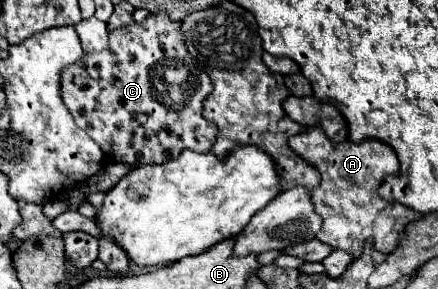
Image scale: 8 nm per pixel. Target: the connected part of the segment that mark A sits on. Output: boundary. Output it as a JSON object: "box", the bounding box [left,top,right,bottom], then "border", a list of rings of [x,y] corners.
{"box":[288,125,422,257],"border":[[[312,125],[304,133],[290,137],[288,143],[300,157],[304,157],[320,171],[320,183],[318,189],[314,189],[312,199],[316,213],[320,213],[324,219],[322,229],[316,233],[322,243],[358,257],[364,243],[372,237],[378,251],[390,253],[402,241],[406,225],[422,217],[416,211],[398,209],[378,195],[378,187],[382,185],[384,177],[400,173],[396,153],[386,143],[378,139],[354,143],[348,139],[346,143],[342,141],[334,145],[334,141],[330,141],[326,133],[318,129],[318,125]]]}

